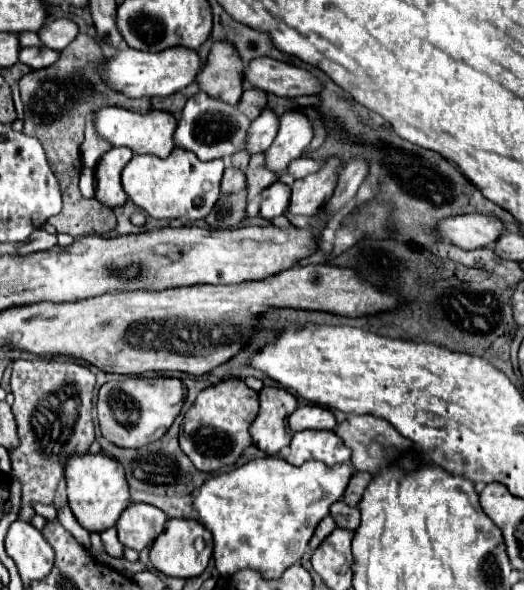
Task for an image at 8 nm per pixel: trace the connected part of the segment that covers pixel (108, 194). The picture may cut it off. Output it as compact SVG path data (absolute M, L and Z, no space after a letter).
M113 147L101 157L99 165L95 167L95 179L97 179L95 197L107 207L121 207L127 201L127 195L121 187L121 171L131 157L133 157L131 149Z

